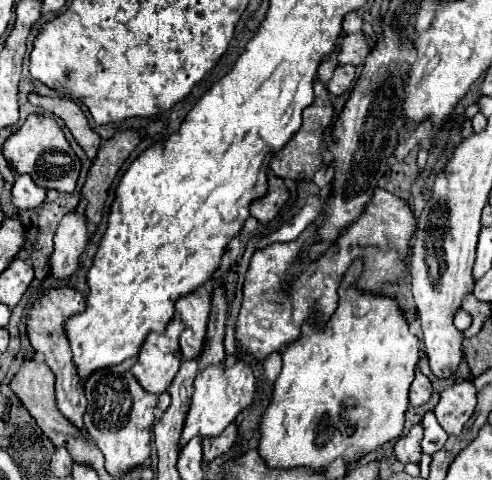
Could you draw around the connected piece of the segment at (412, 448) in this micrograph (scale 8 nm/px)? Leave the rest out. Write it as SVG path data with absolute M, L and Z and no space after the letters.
M416 423L406 435L402 435L394 447L394 455L398 457L400 463L420 463L420 455L422 455L422 449L420 449L420 441L422 441L422 435L424 435L424 427L422 423Z

